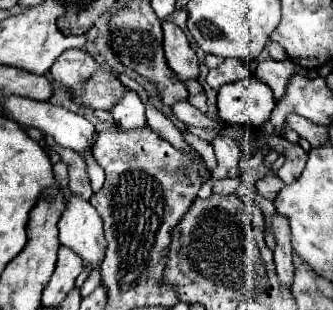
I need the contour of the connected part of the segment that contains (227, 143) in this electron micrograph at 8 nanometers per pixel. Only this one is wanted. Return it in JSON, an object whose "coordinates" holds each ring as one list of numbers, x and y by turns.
{"coordinates":[[218,138,212,142,218,166,212,172,212,178,230,178,230,176,240,176,238,162,240,162,240,144,236,138]]}

